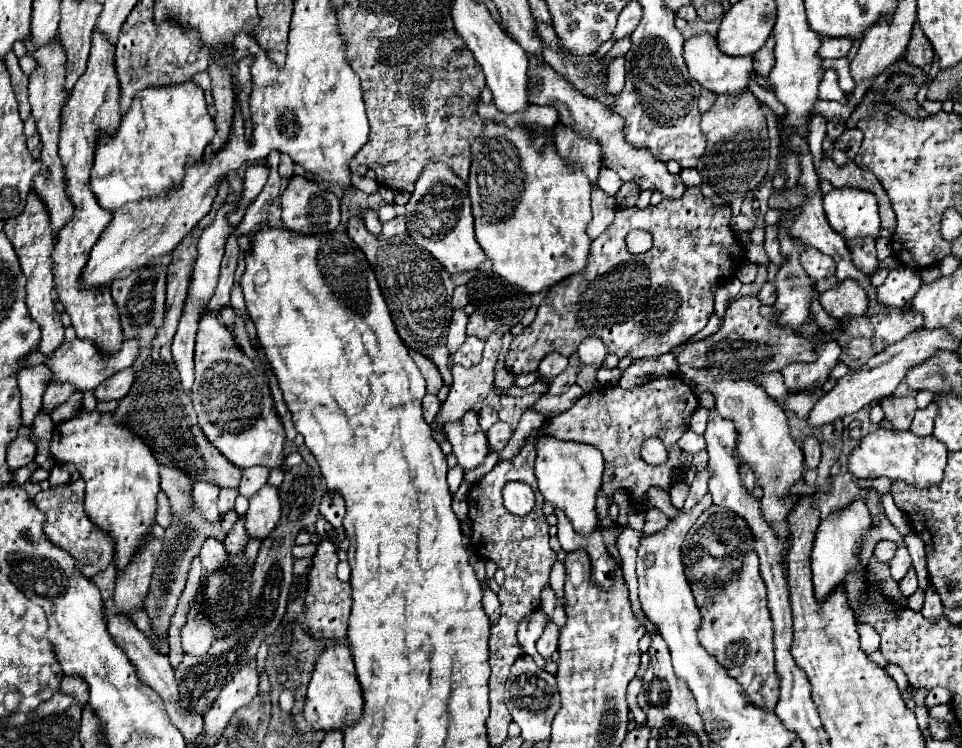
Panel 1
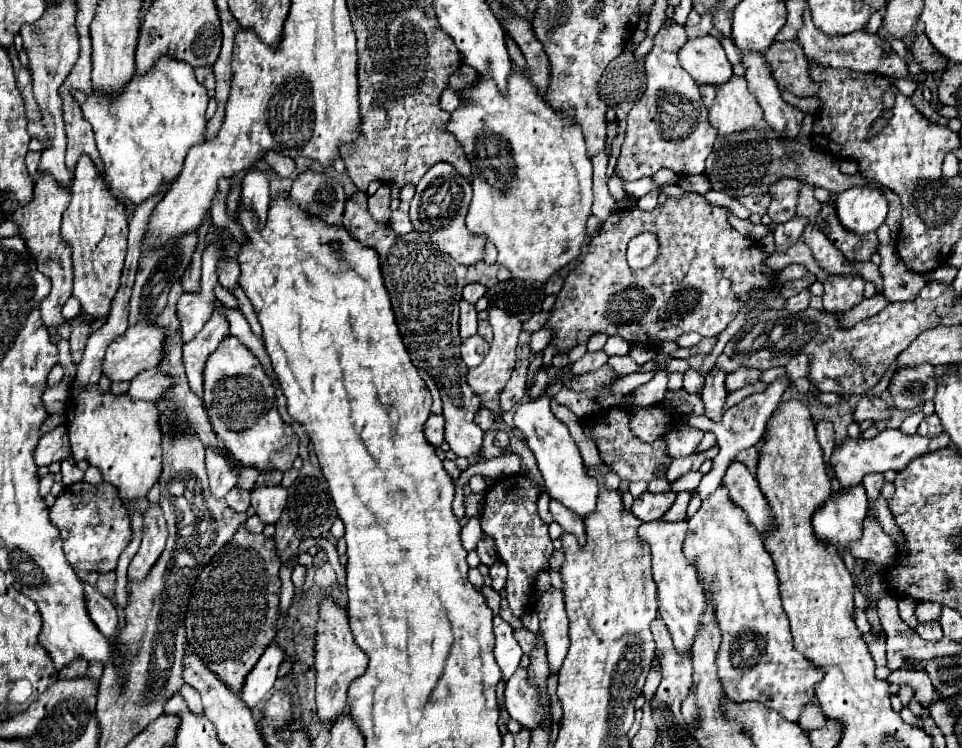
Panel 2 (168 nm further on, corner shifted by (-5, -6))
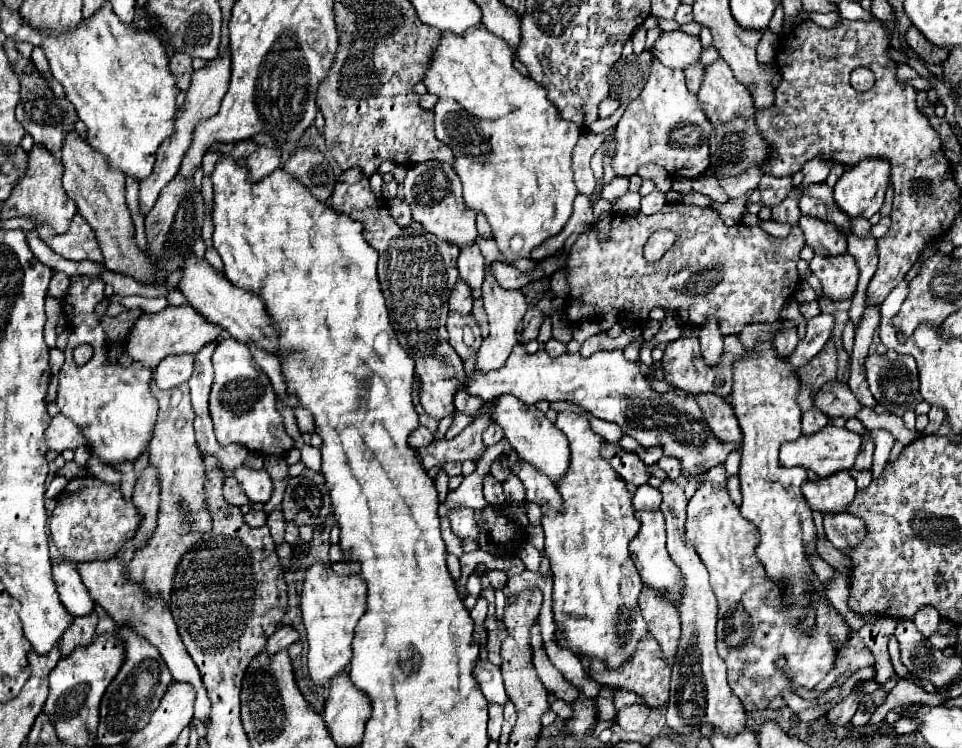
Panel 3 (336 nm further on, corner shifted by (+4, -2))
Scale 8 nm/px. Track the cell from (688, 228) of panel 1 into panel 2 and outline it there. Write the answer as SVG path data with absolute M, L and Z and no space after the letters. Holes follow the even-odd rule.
M686 194L682 200L668 198L666 204L656 206L652 212L640 208L616 210L604 224L596 238L590 240L590 250L584 260L566 276L558 300L550 312L548 326L554 328L550 344L558 346L560 352L570 352L576 344L586 344L590 336L604 332L608 336L620 334L630 344L658 346L662 340L676 340L680 334L698 332L700 336L718 336L734 320L748 294L764 290L764 310L782 310L786 300L780 298L782 282L776 282L778 272L764 266L768 254L756 240L750 240L736 232L728 222L726 208L712 206L702 194ZM652 232L658 238L658 256L652 266L634 272L626 262L626 246L632 236Z

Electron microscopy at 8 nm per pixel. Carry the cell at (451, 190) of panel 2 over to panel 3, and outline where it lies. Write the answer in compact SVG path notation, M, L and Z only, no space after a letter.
M423 162L419 166L411 166L405 178L405 202L411 206L413 220L437 238L447 240L459 250L469 248L475 242L475 212L467 210L461 198L461 180L451 166L443 162Z

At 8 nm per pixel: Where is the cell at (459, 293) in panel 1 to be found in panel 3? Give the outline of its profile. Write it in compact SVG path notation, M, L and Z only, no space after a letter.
M477 244L471 246L471 250L463 250L459 254L457 266L459 266L461 280L465 280L471 290L481 288L483 278L485 278L485 260L483 260Z

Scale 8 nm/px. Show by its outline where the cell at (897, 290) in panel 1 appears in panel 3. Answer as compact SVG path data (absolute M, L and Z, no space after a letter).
M819 314L807 322L807 336L797 344L795 352L787 358L787 364L797 372L803 364L807 364L831 338L835 326L835 318L831 314Z

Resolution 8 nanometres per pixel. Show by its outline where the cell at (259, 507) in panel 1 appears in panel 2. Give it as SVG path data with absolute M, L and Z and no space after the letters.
M284 486L254 488L252 490L252 506L262 520L266 520L268 524L274 524L286 506L286 488Z

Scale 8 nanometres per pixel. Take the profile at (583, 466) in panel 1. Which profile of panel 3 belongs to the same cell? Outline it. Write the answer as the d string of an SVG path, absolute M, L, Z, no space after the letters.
M503 394L497 398L497 404L487 402L481 410L487 410L491 414L491 418L503 428L505 438L511 442L511 446L519 454L519 458L529 462L541 474L545 474L553 484L559 482L559 478L563 478L567 474L567 470L569 470L567 438L555 424L551 424L547 420L547 416L541 410L537 410L537 406L527 406L527 404L519 402L515 396Z

